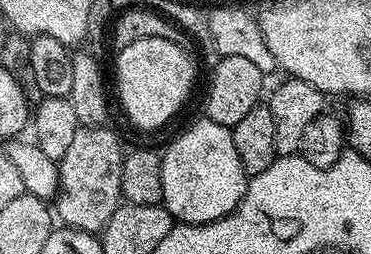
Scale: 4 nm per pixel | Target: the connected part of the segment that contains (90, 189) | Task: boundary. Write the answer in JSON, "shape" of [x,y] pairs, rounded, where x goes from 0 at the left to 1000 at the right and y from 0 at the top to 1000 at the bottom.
{"shape":[[[210,496],[197,555],[156,646],[162,752],[148,783],[148,839],[183,898],[267,917],[326,803],[329,626],[337,602],[313,524],[291,500]]]}

